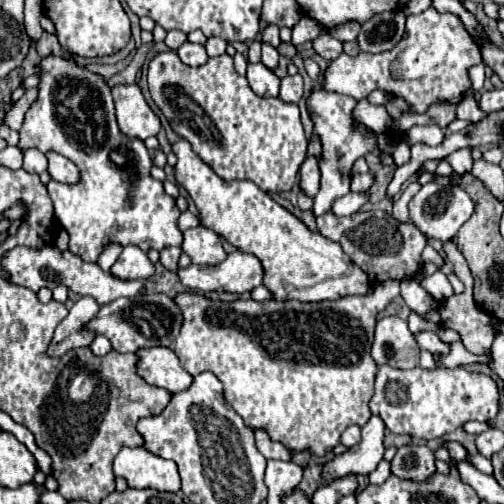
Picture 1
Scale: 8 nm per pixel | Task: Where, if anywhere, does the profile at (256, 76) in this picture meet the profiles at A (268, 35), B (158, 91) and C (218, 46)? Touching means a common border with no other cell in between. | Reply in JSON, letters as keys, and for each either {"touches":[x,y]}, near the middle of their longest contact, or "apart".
{"A":"apart","B":{"touches":[255,92]},"C":"apart"}

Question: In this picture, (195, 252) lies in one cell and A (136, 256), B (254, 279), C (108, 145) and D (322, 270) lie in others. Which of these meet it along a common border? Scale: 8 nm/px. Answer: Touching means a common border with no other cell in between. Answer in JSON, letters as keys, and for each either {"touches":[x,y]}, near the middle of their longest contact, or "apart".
{"A":"apart","B":{"touches":[210,265]},"C":{"touches":[182,238]},"D":{"touches":[211,229]}}

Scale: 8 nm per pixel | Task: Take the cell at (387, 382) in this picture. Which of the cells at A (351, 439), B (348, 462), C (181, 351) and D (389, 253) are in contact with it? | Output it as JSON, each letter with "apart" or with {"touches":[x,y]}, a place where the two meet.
{"A":"apart","B":{"touches":[380,418]},"C":{"touches":[373,392]},"D":"apart"}

